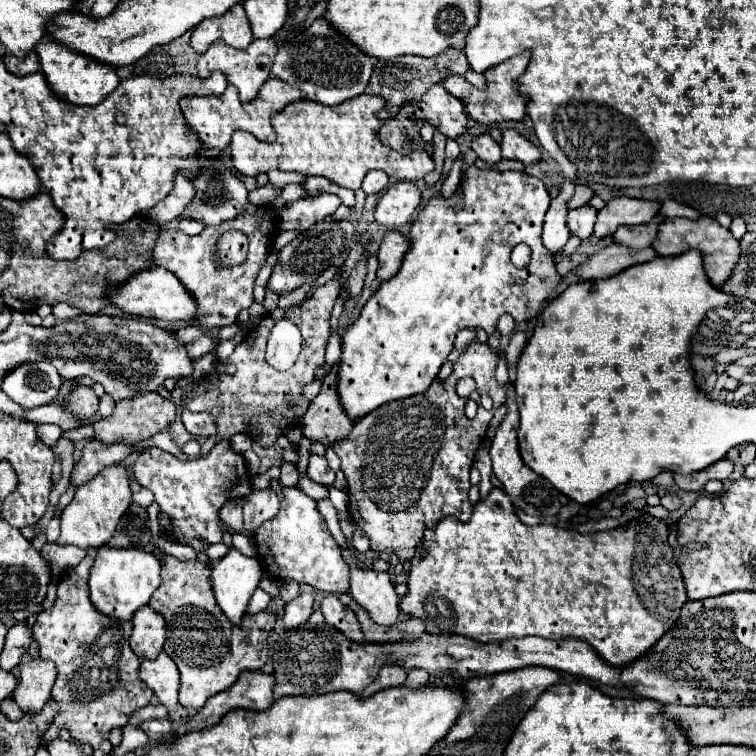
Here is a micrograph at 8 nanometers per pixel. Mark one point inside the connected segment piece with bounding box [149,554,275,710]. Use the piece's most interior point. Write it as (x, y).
(210, 651)

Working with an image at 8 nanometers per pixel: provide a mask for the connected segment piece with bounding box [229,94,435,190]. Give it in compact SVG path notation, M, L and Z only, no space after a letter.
M361 94L345 100L337 106L325 106L313 100L291 102L283 112L275 114L271 126L277 134L273 144L257 140L245 130L237 130L231 140L231 158L237 172L245 176L257 176L271 168L285 172L301 172L307 176L325 176L327 180L359 190L369 170L383 170L397 180L421 180L433 172L435 162L425 150L411 150L407 154L393 150L379 140L381 120L375 116L383 108L381 96Z

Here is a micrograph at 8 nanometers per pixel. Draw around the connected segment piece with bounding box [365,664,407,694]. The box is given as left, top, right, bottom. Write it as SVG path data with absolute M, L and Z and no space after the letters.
M385 664L381 670L379 670L379 676L377 680L369 686L369 690L365 694L369 694L371 690L383 690L383 688L389 688L389 686L399 686L405 682L405 676L407 676L407 670L399 664Z

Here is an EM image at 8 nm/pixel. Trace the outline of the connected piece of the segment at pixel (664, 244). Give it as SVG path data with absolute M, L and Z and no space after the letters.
M701 216L697 220L689 220L689 218L665 220L659 226L659 234L657 234L657 240L653 242L653 248L661 256L677 256L677 254L683 254L687 250L699 248L703 252L703 258L705 258L705 270L709 274L709 280L715 286L723 286L723 282L727 282L731 278L733 268L737 266L737 260L741 258L741 242L737 238L733 238L733 234L711 216Z

